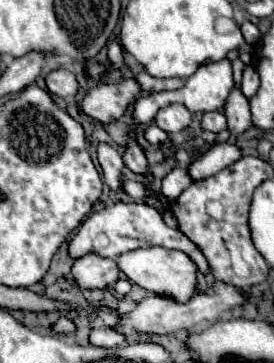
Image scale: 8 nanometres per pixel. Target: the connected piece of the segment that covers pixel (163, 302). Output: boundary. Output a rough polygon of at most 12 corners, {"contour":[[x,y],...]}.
{"contour":[[214,282],[214,292],[178,304],[148,294],[114,326],[128,334],[170,334],[216,322],[242,304],[238,288]]}

